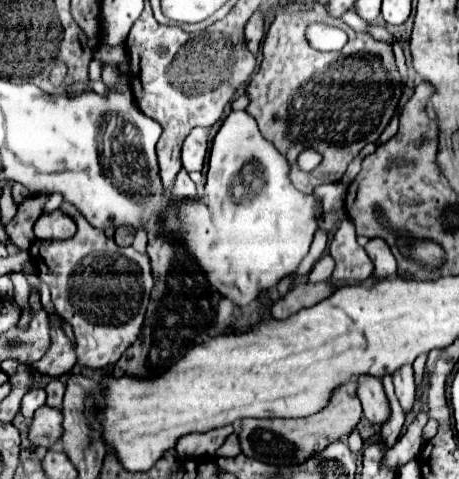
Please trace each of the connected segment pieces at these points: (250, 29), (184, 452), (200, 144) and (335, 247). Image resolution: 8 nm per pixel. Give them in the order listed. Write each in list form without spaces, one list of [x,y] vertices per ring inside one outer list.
[[[257,10],[257,12],[251,16],[251,20],[247,22],[247,28],[245,28],[247,48],[249,48],[253,54],[257,54],[263,34],[265,34],[265,30],[263,30],[263,12]]]
[[[235,424],[217,428],[217,434],[195,434],[195,436],[185,436],[179,440],[177,452],[183,460],[187,458],[199,458],[199,456],[215,456],[217,448],[221,448],[227,440],[227,436],[231,436],[235,432]]]
[[[193,128],[185,138],[181,160],[187,172],[195,172],[203,168],[203,160],[207,154],[207,140],[209,140],[207,128]]]
[[[347,218],[339,224],[335,238],[331,242],[331,256],[335,258],[335,272],[333,278],[337,282],[365,282],[373,272],[373,262],[357,244],[357,234],[353,222]]]

